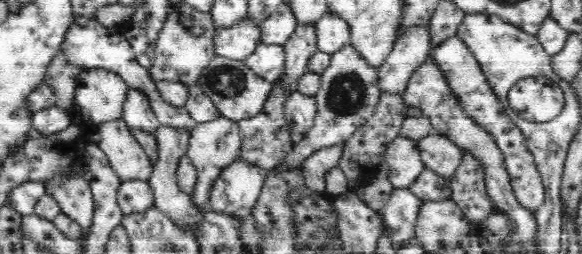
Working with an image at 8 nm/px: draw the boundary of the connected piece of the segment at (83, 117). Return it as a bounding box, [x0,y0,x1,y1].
[75,69,129,126]

